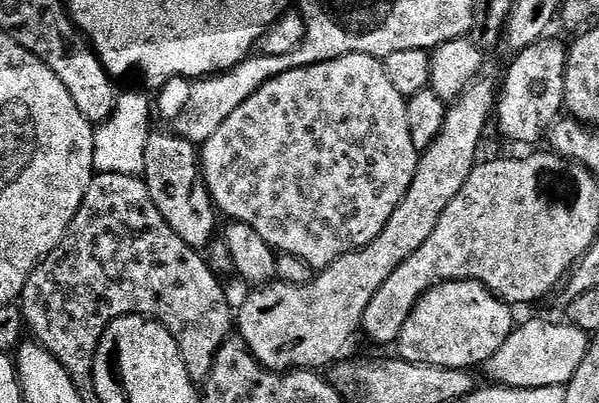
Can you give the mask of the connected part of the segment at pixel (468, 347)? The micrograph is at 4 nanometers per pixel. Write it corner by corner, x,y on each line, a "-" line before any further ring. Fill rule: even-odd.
444,281
429,289
427,293
419,301
414,304
414,310
410,312
408,323
404,323
404,327
400,331
396,342
396,350
398,349
397,356
403,361
412,363
413,365
435,365
436,367
452,367
453,369
469,369
473,370
474,365
478,367
485,366
488,359
492,359
492,355
496,355
496,351
500,351
500,347
504,347
504,343
508,339
508,335
513,333
516,328
516,320
512,314
511,306
507,305
497,293
490,292
485,289
479,281

